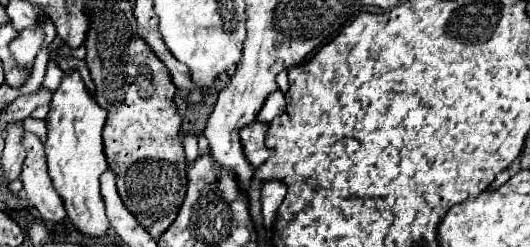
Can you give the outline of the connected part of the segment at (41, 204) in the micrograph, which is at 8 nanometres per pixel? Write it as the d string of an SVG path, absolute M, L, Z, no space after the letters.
M25 132L21 144L27 150L21 178L31 206L39 210L45 222L61 222L67 214L61 196L57 194L57 190L53 190L53 180L47 174L41 140L33 132Z

